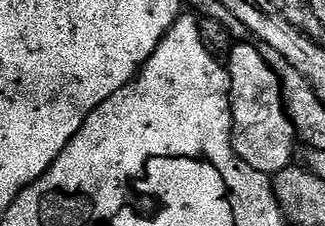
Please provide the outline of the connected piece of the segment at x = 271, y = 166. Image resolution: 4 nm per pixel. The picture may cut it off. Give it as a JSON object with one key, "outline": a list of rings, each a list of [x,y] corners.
{"outline":[[[248,43],[233,44],[232,54],[226,62],[232,92],[232,146],[241,160],[254,167],[254,171],[273,175],[293,164],[292,152],[298,149],[298,138],[284,110],[284,100],[280,94],[280,78],[266,63],[266,59],[262,59],[255,44],[252,44],[253,46],[244,44]]]}

